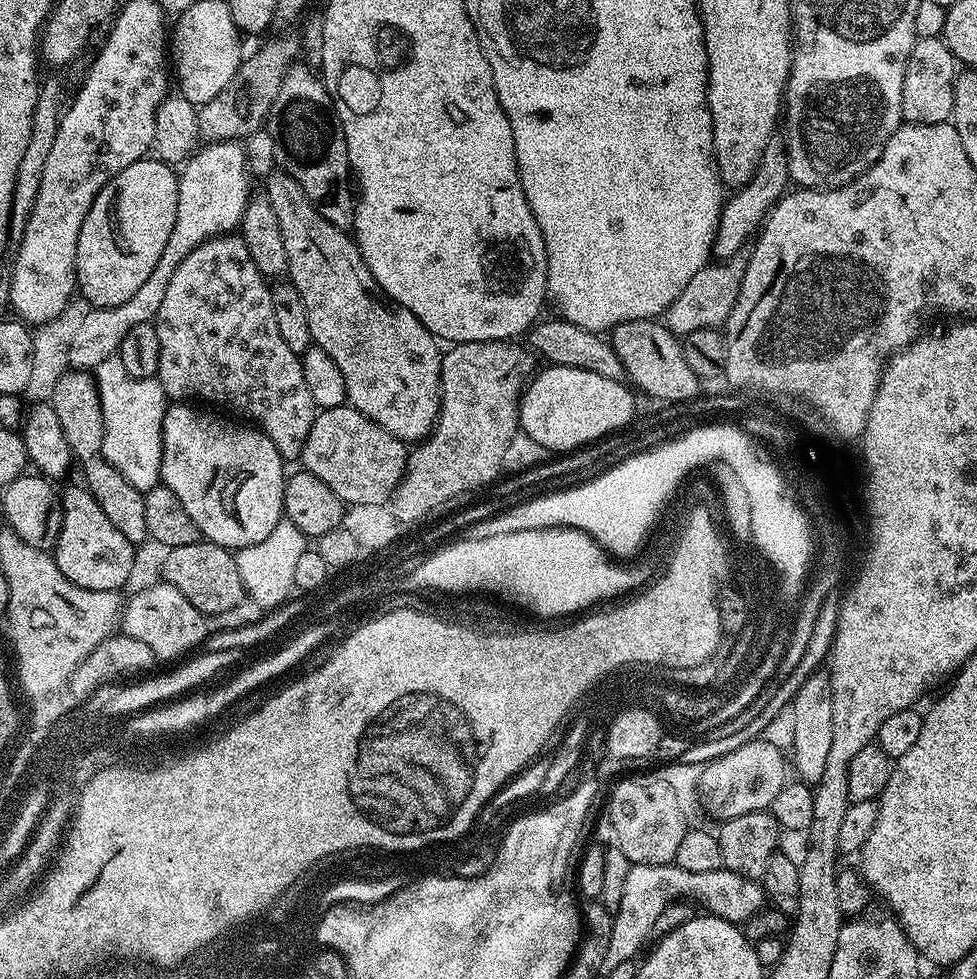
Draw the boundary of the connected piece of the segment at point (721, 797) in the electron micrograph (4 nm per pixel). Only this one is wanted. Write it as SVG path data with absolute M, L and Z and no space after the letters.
M764 738L747 740L745 744L738 746L738 750L730 750L730 754L711 760L699 769L700 796L704 799L705 810L716 822L729 820L738 814L771 809L774 798L778 798L778 790L782 790L789 779L790 768L786 763L785 753L783 756L778 745L760 739Z

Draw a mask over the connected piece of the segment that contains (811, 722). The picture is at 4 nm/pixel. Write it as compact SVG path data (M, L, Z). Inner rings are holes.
M817 670L814 674L810 674L810 678L806 678L806 682L800 688L795 689L794 695L790 700L790 713L792 712L792 756L790 752L790 764L801 781L809 786L819 784L823 771L826 770L826 758L830 755L830 742L834 738L834 706L832 705L832 673L828 670Z

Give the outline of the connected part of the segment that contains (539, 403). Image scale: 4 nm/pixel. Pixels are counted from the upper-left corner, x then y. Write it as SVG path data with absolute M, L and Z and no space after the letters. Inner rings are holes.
M548 366L545 369L545 372L537 371L525 387L518 405L518 424L523 435L525 432L534 443L549 448L552 451L549 453L567 454L574 448L583 448L594 440L609 436L611 432L627 428L637 415L636 400L632 397L633 389L627 383L602 378L602 374L590 374L590 370L555 366Z

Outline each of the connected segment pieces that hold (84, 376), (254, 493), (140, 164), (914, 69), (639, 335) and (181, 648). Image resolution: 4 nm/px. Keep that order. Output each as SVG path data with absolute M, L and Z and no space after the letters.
M67 370L58 378L54 394L50 401L54 414L58 414L58 422L62 426L62 434L66 434L66 442L70 442L75 463L84 471L83 483L88 493L102 506L102 514L114 522L114 526L131 544L143 545L143 540L149 539L146 530L146 506L144 493L139 492L114 466L104 461L102 454L102 402L100 391L96 385L96 377L91 371Z
M192 402L169 403L164 411L164 425L160 435L160 478L166 487L178 494L178 502L182 502L186 514L194 518L194 526L198 526L203 539L209 544L239 550L246 546L254 546L254 542L262 542L262 538L267 538L270 530L274 530L274 526L278 526L278 522L284 516L286 461L278 454L274 442L270 442L270 438L259 428L237 422L235 419L223 420L215 414L220 415Z
M145 158L126 166L94 198L76 247L76 287L91 307L122 306L154 274L170 230L174 230L179 185L177 169L171 163Z
M940 36L917 39L906 62L906 78L902 78L903 119L909 124L943 124L951 121L957 75L958 62Z
M659 319L622 322L612 329L610 343L618 358L622 358L627 379L646 395L664 400L660 402L691 402L701 395L701 377L690 370L681 337L675 336Z
M163 582L138 589L129 600L127 597L123 601L118 624L123 635L138 638L145 646L150 646L160 662L176 662L187 657L192 652L191 648L199 649L210 635L209 617L190 606L190 602L186 602L186 597L179 590L174 590L174 586Z

